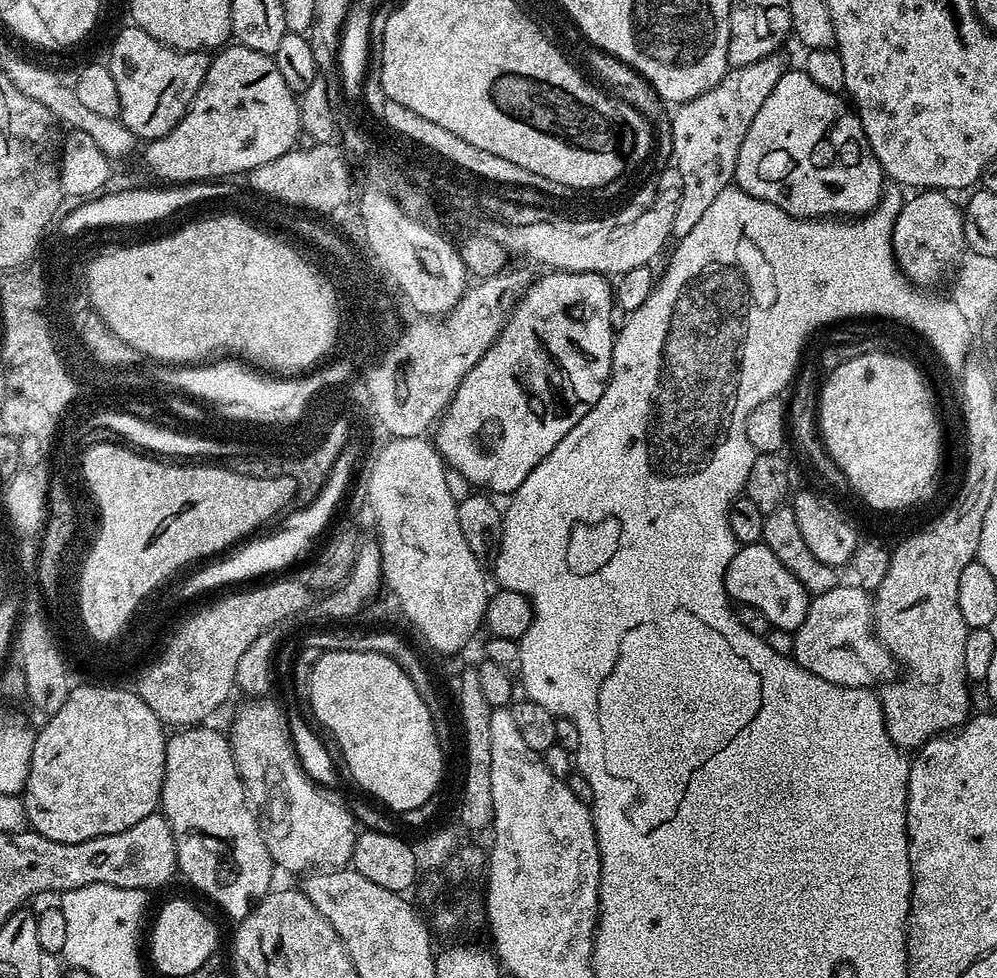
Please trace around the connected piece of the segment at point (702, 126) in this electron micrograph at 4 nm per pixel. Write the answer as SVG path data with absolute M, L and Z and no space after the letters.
M780 54L750 62L750 66L729 67L728 72L716 85L698 98L675 105L671 113L672 157L671 163L682 174L682 190L678 198L678 210L674 218L678 223L672 227L672 240L686 238L689 228L698 226L698 216L714 203L733 183L736 174L738 150L742 138L754 122L754 114L762 110L762 102L770 98L770 90L778 86L778 78L786 71L786 64Z

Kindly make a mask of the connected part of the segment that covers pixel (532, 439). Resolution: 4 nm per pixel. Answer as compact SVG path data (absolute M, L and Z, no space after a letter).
M548 270L543 274L545 276L541 280L539 277L529 285L527 292L521 296L519 303L516 304L511 315L505 321L500 335L478 359L477 364L462 378L461 384L457 386L446 411L439 417L434 428L434 432L436 430L434 445L445 465L451 471L464 476L469 485L476 487L477 484L480 487L477 489L487 490L492 494L511 494L516 491L518 486L522 486L526 474L530 474L530 470L534 470L534 466L538 466L538 462L542 462L542 458L546 458L546 454L550 454L550 450L554 450L554 446L558 446L558 442L562 442L562 438L566 438L566 434L570 434L570 430L574 430L574 426L578 426L578 422L582 422L582 418L586 418L586 414L590 414L590 410L598 402L598 398L602 398L604 388L608 385L608 379L612 373L614 327L611 324L611 310L614 307L614 288L609 277L600 276L597 272L554 272Z

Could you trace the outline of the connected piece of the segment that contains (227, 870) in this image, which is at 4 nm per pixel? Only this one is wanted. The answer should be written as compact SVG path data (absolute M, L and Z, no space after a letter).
M189 726L173 731L167 737L164 781L158 808L168 819L174 834L179 875L184 875L198 891L205 892L232 922L239 922L245 920L248 913L273 891L274 865L259 819L238 774L229 737L208 727Z

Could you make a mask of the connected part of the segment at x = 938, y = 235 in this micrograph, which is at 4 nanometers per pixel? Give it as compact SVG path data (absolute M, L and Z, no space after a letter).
M920 190L909 195L900 208L898 218L894 222L892 235L892 249L896 255L896 264L900 271L912 281L913 284L924 290L932 290L936 283L957 267L958 261L965 255L964 243L964 213L959 203L951 200L949 193L944 190Z

